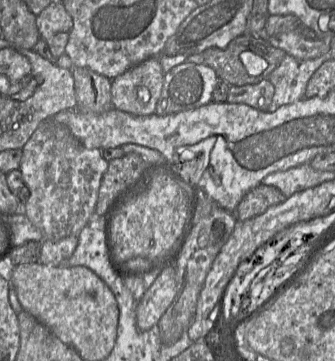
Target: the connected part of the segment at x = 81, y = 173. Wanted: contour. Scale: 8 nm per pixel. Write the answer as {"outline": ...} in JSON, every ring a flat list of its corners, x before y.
{"outline":[[53,119,46,120,22,148,19,170,30,196,20,212,42,232,44,240,77,237,95,213,99,188,107,169,108,161,101,150,86,148,67,126]]}

